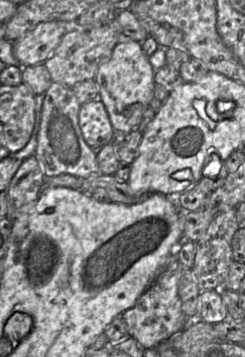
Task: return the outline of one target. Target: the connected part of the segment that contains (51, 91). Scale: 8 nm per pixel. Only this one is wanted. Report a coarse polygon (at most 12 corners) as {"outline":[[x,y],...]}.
{"outline":[[73,90],[45,92],[35,157],[46,178],[101,173]]}

